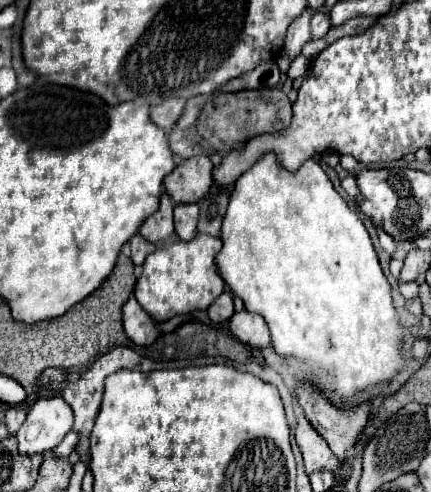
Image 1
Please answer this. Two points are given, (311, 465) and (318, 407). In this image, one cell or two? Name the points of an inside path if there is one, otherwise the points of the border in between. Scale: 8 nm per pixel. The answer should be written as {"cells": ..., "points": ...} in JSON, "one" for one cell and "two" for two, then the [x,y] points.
{"cells":"two","points":[[301,410],[306,414],[312,427],[326,440],[334,457],[343,466]]}

